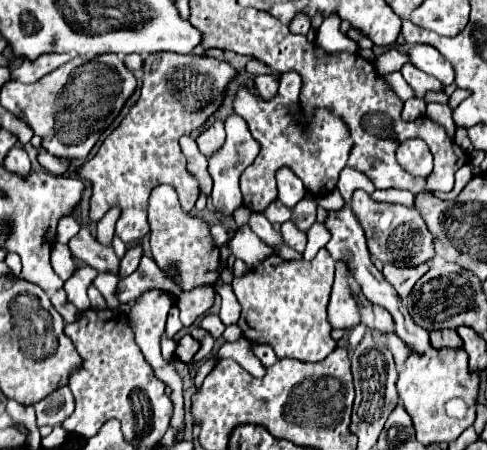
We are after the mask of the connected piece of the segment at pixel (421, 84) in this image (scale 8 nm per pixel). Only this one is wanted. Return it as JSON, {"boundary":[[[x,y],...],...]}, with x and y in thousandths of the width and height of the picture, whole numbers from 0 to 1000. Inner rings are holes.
{"boundary":[[[830,142],[821,151],[821,164],[838,182],[838,191],[850,200],[850,218],[871,222],[879,204],[908,204],[912,200],[912,191],[903,182],[895,182],[895,173],[871,164],[867,156],[854,156],[854,147],[846,147],[846,142]]]}

